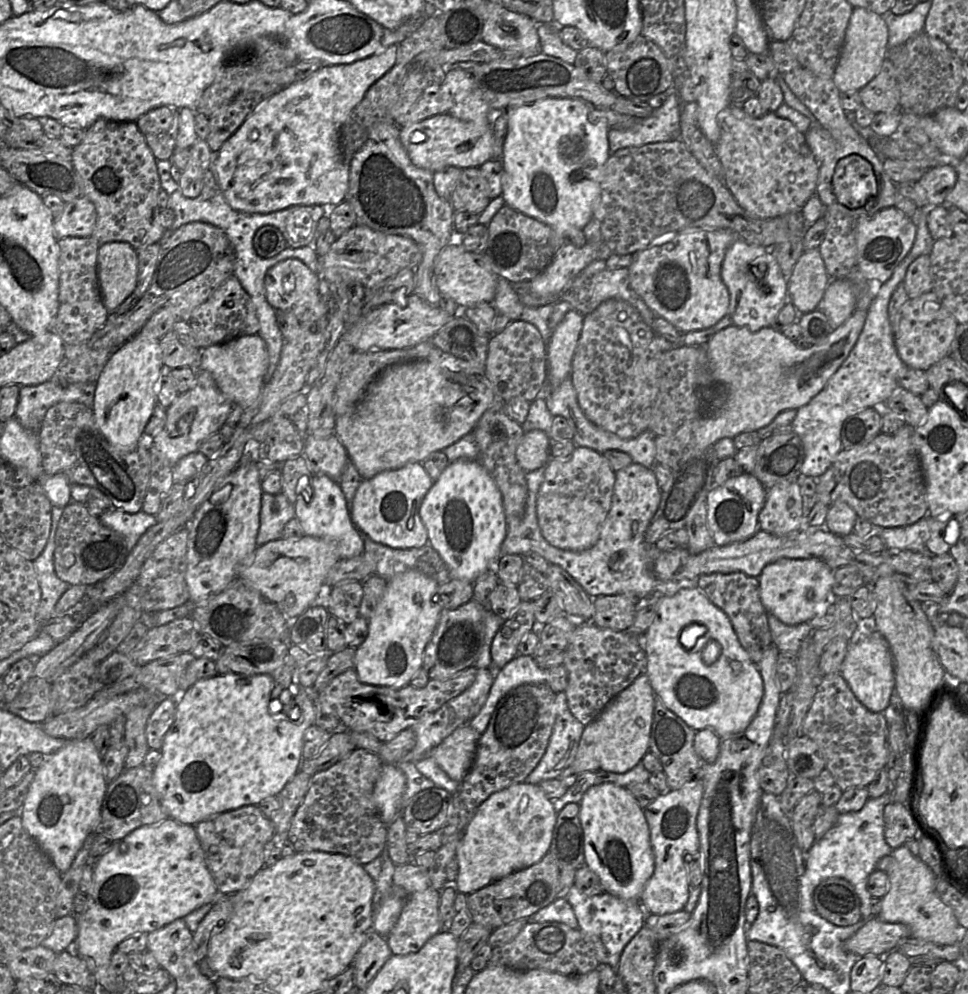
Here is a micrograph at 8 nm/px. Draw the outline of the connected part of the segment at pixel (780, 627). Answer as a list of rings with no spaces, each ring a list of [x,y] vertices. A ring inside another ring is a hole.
[[[771,613],[767,618],[772,641],[779,651],[797,654],[803,640],[814,631],[809,622],[787,625]]]

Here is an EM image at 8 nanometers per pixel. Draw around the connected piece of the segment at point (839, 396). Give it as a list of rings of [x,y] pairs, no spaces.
[[[919,208],[914,217],[917,232],[910,252],[895,268],[891,278],[873,291],[864,327],[850,354],[824,388],[797,410],[791,427],[804,446],[805,457],[801,466],[803,475],[819,478],[824,474],[843,449],[841,429],[844,421],[867,408],[880,408],[900,388],[899,381],[907,366],[895,346],[888,305],[895,289],[903,283],[909,265],[919,256],[930,252],[934,240],[927,227],[927,210]]]

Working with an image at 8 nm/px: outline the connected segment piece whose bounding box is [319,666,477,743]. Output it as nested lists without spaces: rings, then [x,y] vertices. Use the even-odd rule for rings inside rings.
[[[475,666],[464,669],[447,680],[429,679],[423,688],[406,685],[400,689],[388,686],[374,686],[362,683],[354,668],[336,676],[319,692],[319,698],[326,701],[330,709],[337,715],[347,731],[367,732],[383,743],[391,741],[401,731],[410,728],[425,715],[437,711],[447,701],[457,697],[471,686],[475,680]],[[378,700],[380,700],[380,711]],[[364,701],[374,701],[373,707],[360,707]]]

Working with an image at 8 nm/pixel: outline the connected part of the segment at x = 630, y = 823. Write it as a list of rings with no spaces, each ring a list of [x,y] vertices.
[[[612,783],[590,787],[578,804],[584,833],[585,865],[599,876],[606,892],[625,900],[639,900],[644,886],[654,872],[654,853],[644,810],[639,807],[625,787]]]

